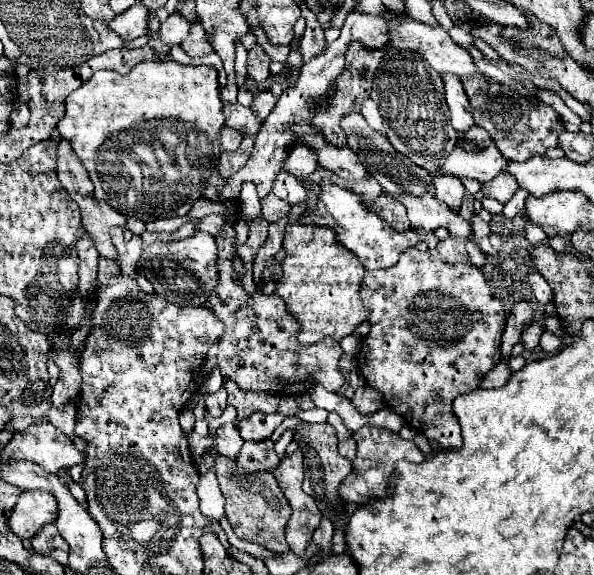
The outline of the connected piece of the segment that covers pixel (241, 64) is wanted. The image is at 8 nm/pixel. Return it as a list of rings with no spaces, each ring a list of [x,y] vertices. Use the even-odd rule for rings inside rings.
[[[238,41],[236,43],[236,81],[238,81],[238,85],[242,85],[246,75],[248,75],[246,73],[246,55],[248,55],[246,47]]]

